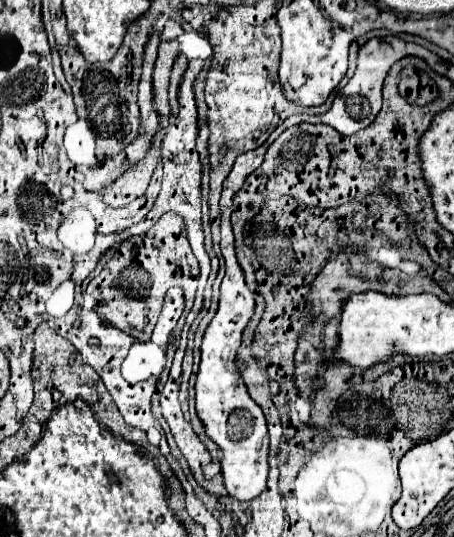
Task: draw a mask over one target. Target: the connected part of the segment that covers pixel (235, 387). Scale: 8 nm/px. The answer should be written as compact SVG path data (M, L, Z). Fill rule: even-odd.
M273 131L261 147L239 155L233 163L231 173L223 181L223 193L221 193L221 205L219 205L221 207L219 225L221 225L221 253L223 253L227 269L225 269L225 277L221 283L219 309L203 333L201 363L199 363L199 371L197 371L197 383L195 383L197 415L205 427L207 437L211 441L215 441L223 453L221 469L223 469L225 487L227 487L229 495L239 501L251 501L257 495L261 495L265 489L267 471L269 471L269 465L267 465L269 441L265 441L265 439L269 439L269 435L267 435L267 423L261 413L261 407L249 397L247 387L235 367L235 355L241 345L241 333L253 315L255 299L253 299L253 293L245 287L243 271L235 257L235 239L233 239L229 215L233 211L233 195L237 193L237 189L241 189L247 175L251 175L263 163L263 155L277 135L279 133Z

